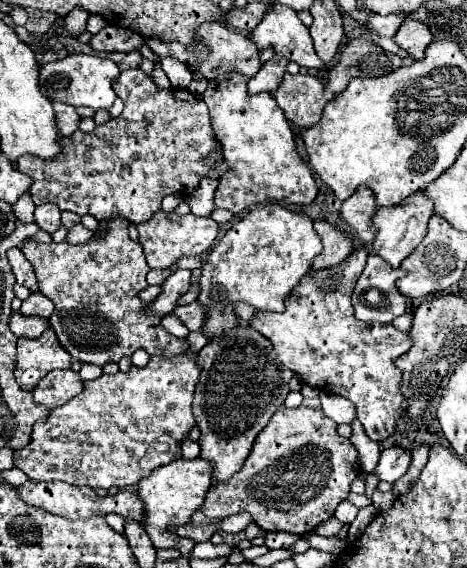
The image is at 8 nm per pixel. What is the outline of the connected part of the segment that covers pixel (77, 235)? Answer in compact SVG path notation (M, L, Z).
M81 223L75 225L67 234L66 242L69 244L83 244L87 242L94 233L83 227Z

